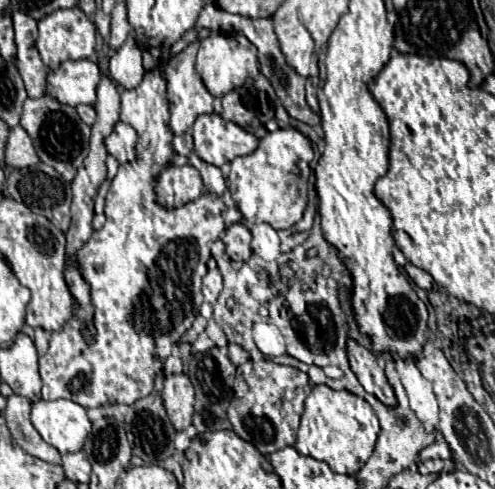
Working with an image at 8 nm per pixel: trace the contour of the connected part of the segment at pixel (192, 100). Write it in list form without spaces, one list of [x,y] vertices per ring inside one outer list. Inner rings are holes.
[[[199,41],[187,45],[179,55],[175,55],[167,65],[165,65],[165,79],[167,79],[167,99],[169,99],[169,127],[173,131],[173,135],[183,135],[193,121],[197,119],[197,115],[203,113],[213,113],[213,95],[207,91],[207,87],[203,85],[201,77],[195,71],[195,55],[197,55],[197,45]]]

